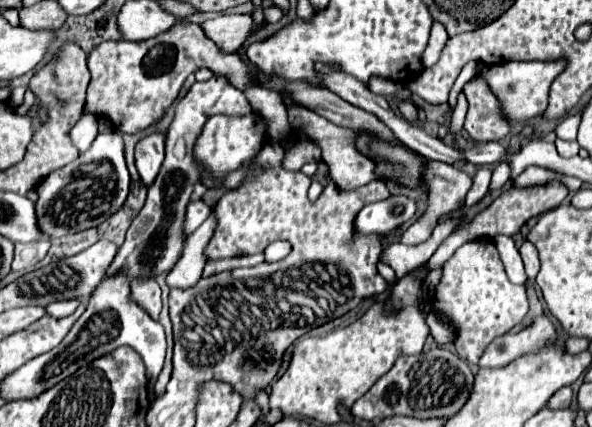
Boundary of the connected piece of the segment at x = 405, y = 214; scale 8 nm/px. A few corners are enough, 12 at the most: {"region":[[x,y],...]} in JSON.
{"region":[[389,197],[361,209],[359,233],[385,235],[411,221],[417,205]]}

